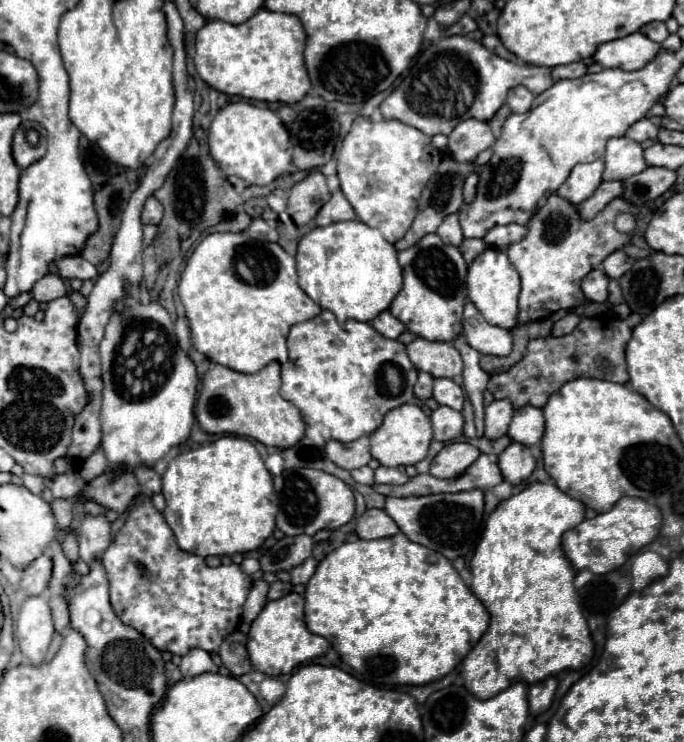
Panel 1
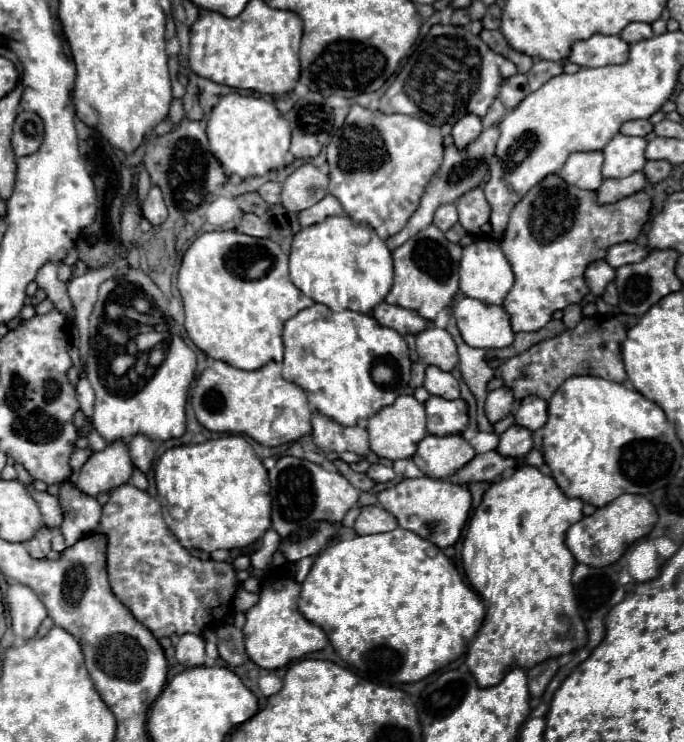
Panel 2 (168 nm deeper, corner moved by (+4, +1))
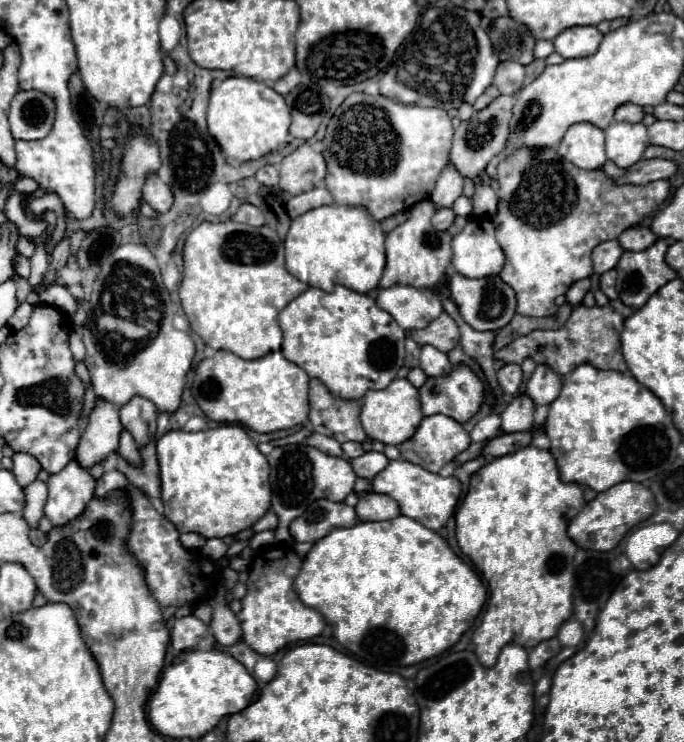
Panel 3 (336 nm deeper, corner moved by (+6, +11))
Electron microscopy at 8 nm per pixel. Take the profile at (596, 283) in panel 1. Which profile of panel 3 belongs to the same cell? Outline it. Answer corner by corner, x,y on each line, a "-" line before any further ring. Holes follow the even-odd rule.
615,240
599,244
593,250
593,270
595,270
595,274
601,276
607,270
615,268
617,262
619,262
619,258
621,258
621,254
623,254
623,248

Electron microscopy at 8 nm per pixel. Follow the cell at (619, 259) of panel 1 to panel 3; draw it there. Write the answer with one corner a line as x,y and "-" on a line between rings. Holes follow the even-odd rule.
643,226
627,228
627,230
621,232
621,236
617,238
619,246
621,246
623,250
631,250
631,252
645,250
645,248
649,248
655,240
657,240
657,236
653,236
653,232
651,232
649,228
643,228

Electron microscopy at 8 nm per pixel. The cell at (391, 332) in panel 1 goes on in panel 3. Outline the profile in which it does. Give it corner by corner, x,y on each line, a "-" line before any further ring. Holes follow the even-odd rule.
391,286
377,292
377,306
393,316
403,330
425,328
441,312
441,298
433,290
417,290
409,286

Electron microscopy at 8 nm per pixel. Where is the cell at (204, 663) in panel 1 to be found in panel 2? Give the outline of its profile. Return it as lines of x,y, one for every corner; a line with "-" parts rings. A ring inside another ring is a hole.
183,634
175,646
177,660
187,666
203,666
205,664
205,642
199,634

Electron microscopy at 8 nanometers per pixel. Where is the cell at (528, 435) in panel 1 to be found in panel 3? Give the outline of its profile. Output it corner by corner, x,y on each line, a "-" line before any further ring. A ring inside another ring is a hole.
539,364
531,374
525,394
535,402
535,406
549,406
561,392
561,378
549,368

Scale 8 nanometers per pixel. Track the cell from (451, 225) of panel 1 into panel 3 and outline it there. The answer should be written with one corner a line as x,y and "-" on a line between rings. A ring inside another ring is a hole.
445,168
437,178
437,186
431,194
431,202
437,208
451,208
453,202
463,194
463,176
455,168

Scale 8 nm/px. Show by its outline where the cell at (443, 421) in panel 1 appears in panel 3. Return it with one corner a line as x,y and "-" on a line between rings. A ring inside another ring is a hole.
455,366
449,376
427,378
419,392
425,416
445,414
465,424
481,406
483,382
467,366

